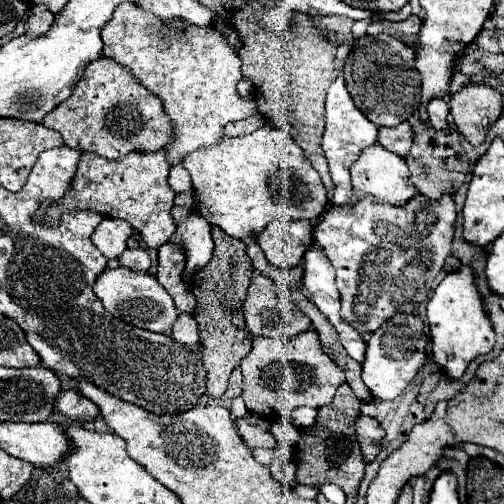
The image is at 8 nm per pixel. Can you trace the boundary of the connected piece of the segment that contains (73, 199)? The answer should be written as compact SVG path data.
M163 147L151 153L127 153L121 159L105 159L95 153L83 153L73 179L73 189L59 203L53 203L37 215L47 225L55 225L59 215L69 207L99 211L131 223L141 233L147 247L159 249L175 231L175 221L171 215L171 209L175 207L175 191L167 181L171 163L167 161L165 151L167 149Z

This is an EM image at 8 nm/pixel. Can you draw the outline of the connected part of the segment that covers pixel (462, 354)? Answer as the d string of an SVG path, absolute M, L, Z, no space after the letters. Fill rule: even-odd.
M469 265L459 267L459 271L449 273L439 287L435 289L433 297L427 303L427 319L431 329L431 341L433 341L433 359L435 363L451 377L459 379L467 365L477 357L485 355L495 345L495 331L487 311L483 309L483 299L477 291L475 273Z

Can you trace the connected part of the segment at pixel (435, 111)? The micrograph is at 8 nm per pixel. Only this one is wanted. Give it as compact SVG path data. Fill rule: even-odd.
M443 99L429 101L429 121L435 129L447 127L447 115L449 115L449 105Z

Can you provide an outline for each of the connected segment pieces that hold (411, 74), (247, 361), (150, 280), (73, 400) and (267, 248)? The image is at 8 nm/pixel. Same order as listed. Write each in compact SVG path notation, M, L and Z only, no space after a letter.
M387 33L357 39L345 61L343 77L357 109L377 127L393 127L419 111L421 77L415 69L415 53L409 45Z
M305 331L297 335L295 339L287 339L287 341L275 341L269 337L253 337L253 349L241 361L241 369L243 369L243 401L247 409L263 413L265 419L269 421L285 421L285 423L290 421L291 423L291 415L297 407L307 405L307 407L319 409L323 405L329 405L333 401L337 387L345 383L345 373L333 363L333 359L329 359L321 351L317 331Z
M125 267L103 271L95 281L95 295L101 299L101 303L111 315L127 321L129 325L137 325L155 333L165 333L173 329L173 323L179 315L171 295L159 285L159 281L153 275L131 271Z
M61 391L57 395L57 411L67 415L71 421L89 423L99 415L99 407L75 391Z
M271 221L257 237L267 261L279 269L293 269L301 263L305 251L313 245L313 225L301 221Z

